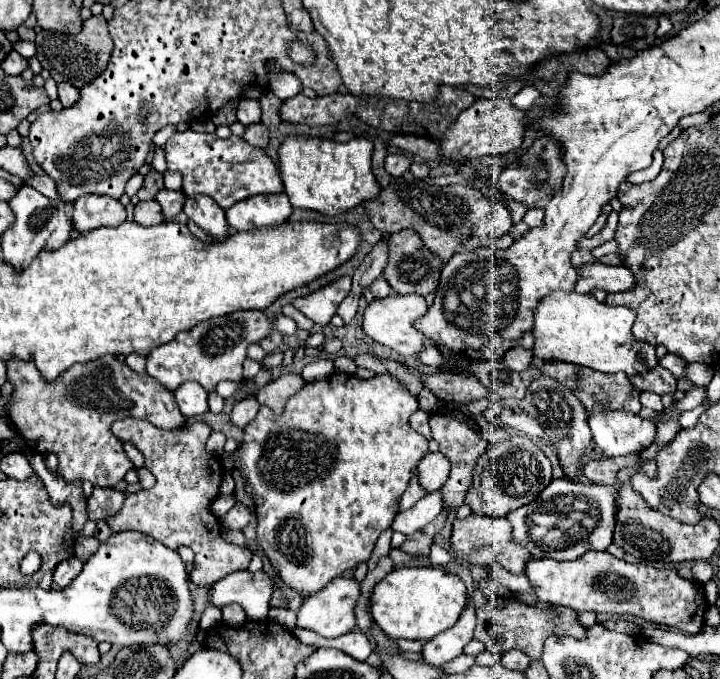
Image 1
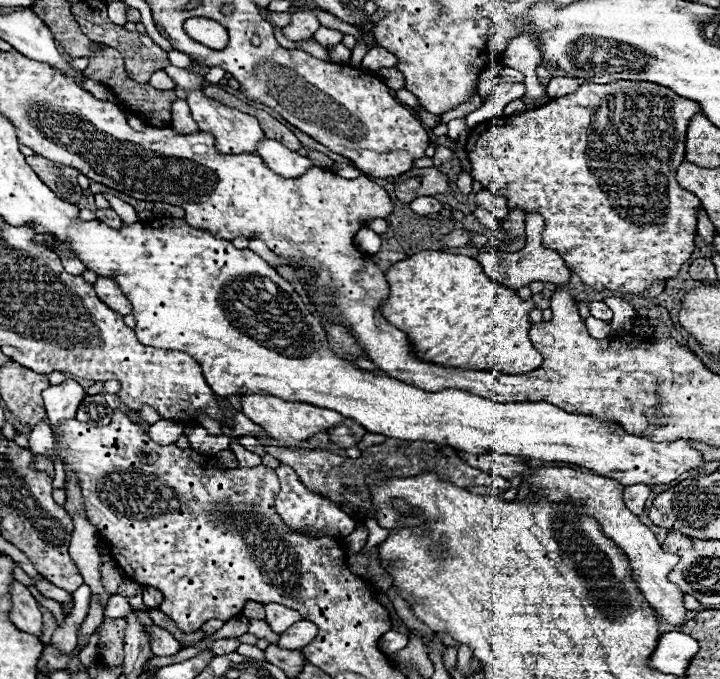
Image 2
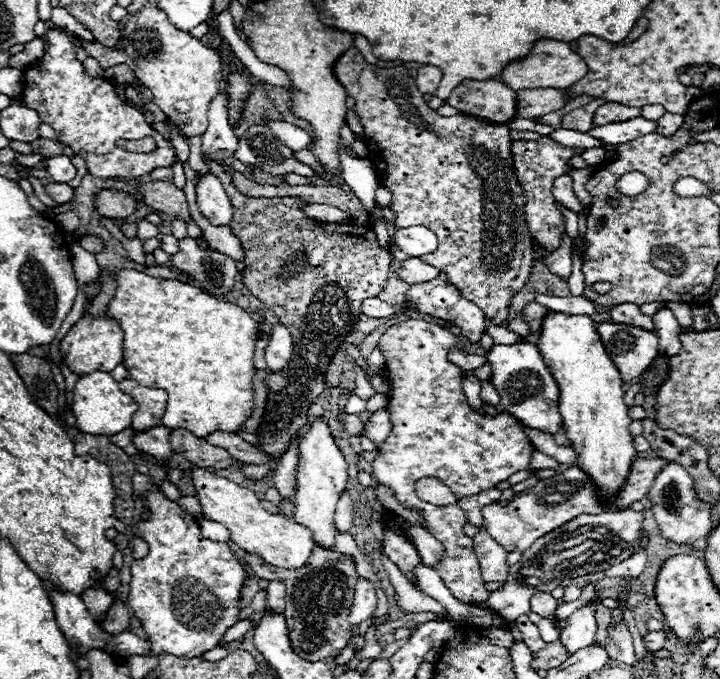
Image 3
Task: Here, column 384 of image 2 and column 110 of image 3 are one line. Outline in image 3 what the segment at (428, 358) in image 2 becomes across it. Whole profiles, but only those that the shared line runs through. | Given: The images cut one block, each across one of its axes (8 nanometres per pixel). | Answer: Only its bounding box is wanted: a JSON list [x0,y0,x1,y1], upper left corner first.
[106,268,258,436]

